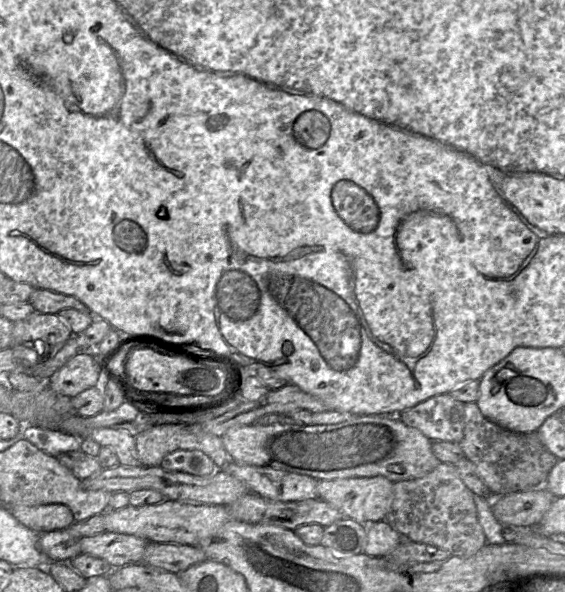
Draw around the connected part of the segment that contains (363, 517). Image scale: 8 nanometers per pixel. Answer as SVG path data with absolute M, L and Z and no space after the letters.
M383 476L318 480L318 498L337 509L344 517L368 525L385 520L393 499L393 483Z

